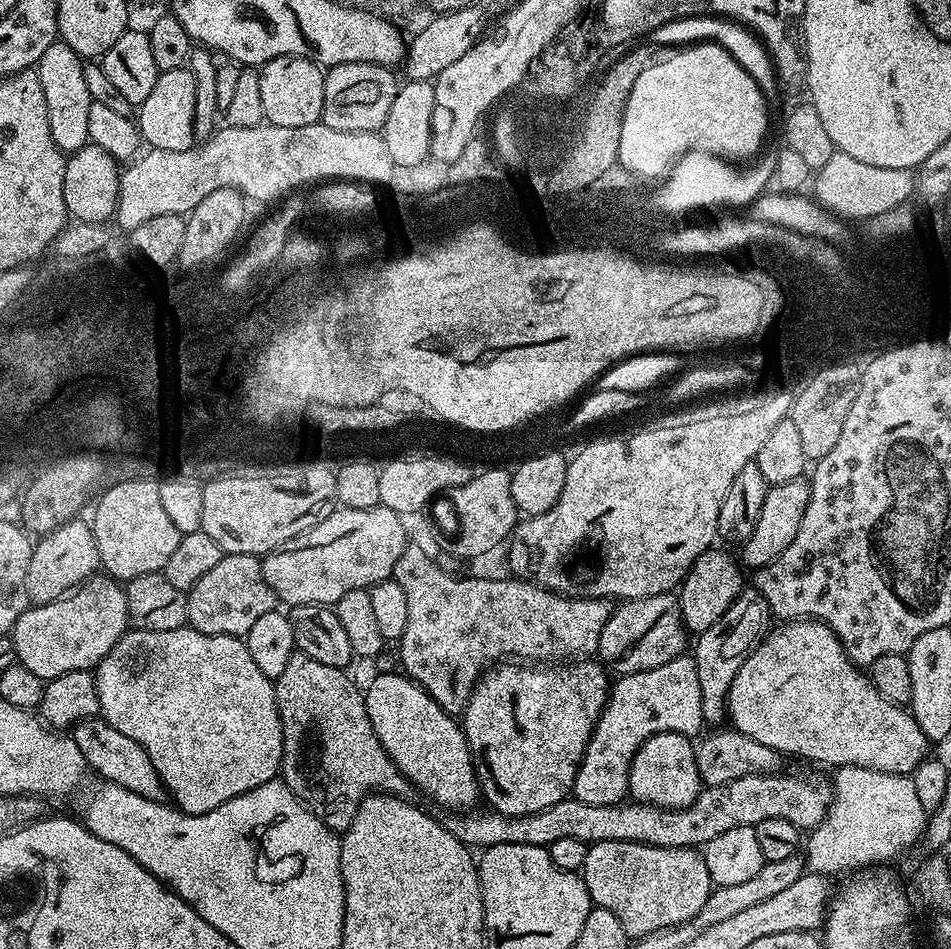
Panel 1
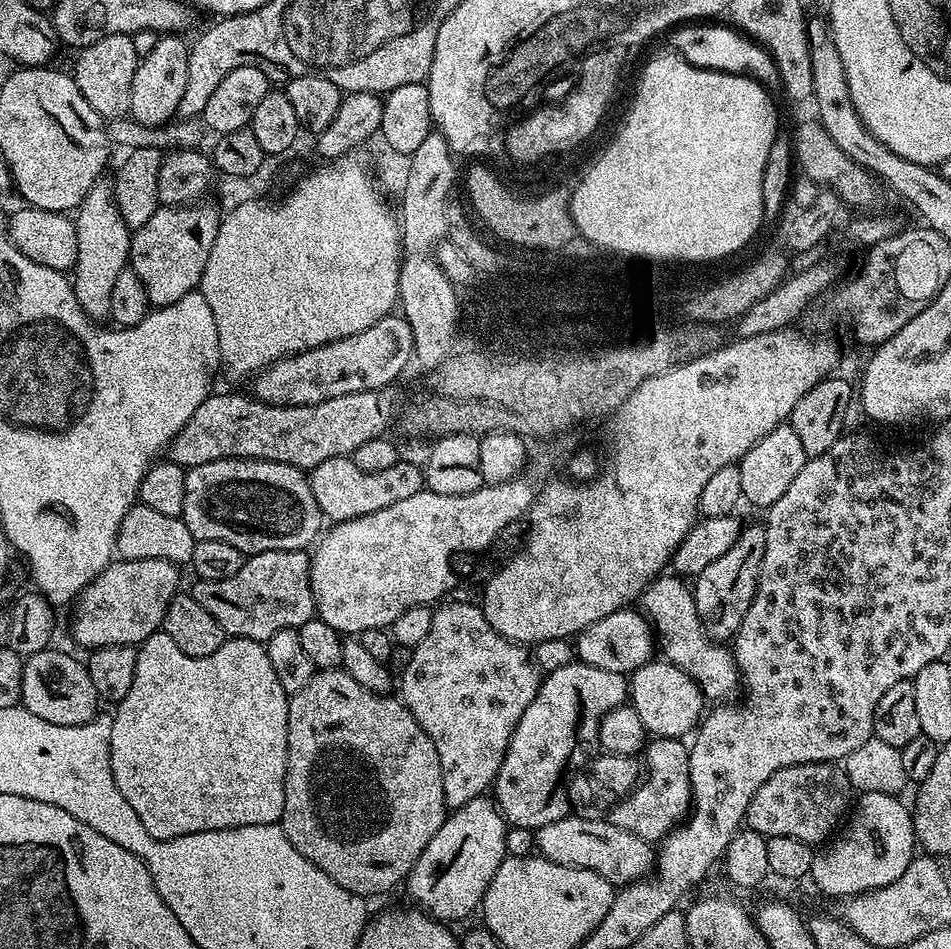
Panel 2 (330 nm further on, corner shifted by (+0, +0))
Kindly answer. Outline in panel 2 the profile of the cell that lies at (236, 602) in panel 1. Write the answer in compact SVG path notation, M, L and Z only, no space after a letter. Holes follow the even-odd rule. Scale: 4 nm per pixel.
M266 550L245 559L242 570L233 574L230 578L221 580L195 581L196 585L190 588L190 595L203 606L209 614L214 614L218 626L229 637L241 636L247 640L267 642L278 630L283 628L295 628L299 630L303 624L310 622L316 616L316 603L310 586L310 570L312 561L309 553L304 550Z

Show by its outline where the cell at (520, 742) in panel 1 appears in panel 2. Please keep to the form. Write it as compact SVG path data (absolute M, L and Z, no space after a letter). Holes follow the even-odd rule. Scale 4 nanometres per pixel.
M487 795L474 798L470 802L466 802L466 806L449 811L438 834L434 834L434 838L430 838L426 850L422 850L418 862L414 862L408 875L406 889L408 888L409 898L416 903L413 905L441 922L460 920L463 916L470 915L475 908L477 911L483 905L484 895L490 886L490 878L494 878L498 866L502 866L504 861L508 830L509 825L499 808L496 807L495 799L489 798Z

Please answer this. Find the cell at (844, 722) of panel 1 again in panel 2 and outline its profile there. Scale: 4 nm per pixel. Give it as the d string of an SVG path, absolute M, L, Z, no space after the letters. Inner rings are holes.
M653 658L648 663L643 664L637 672L631 673L628 681L628 694L632 708L638 710L638 718L642 718L642 726L653 737L687 737L701 723L706 712L706 707L704 708L704 704L706 705L704 691L692 681L690 674L686 674L686 670L668 663L663 658Z

